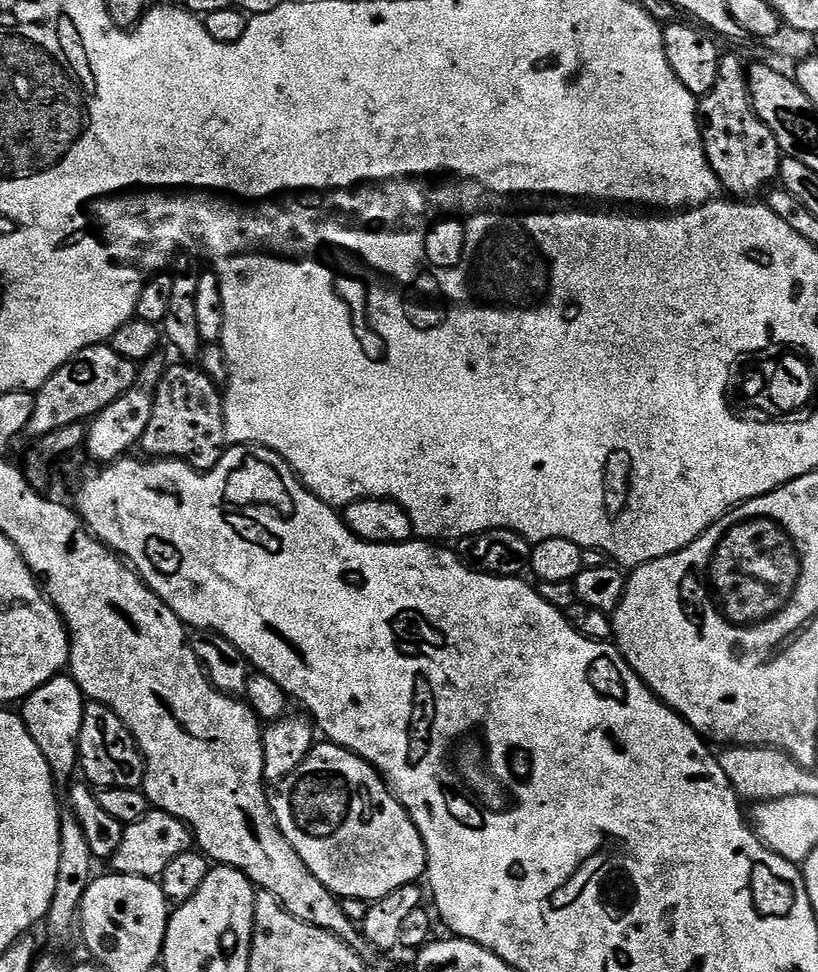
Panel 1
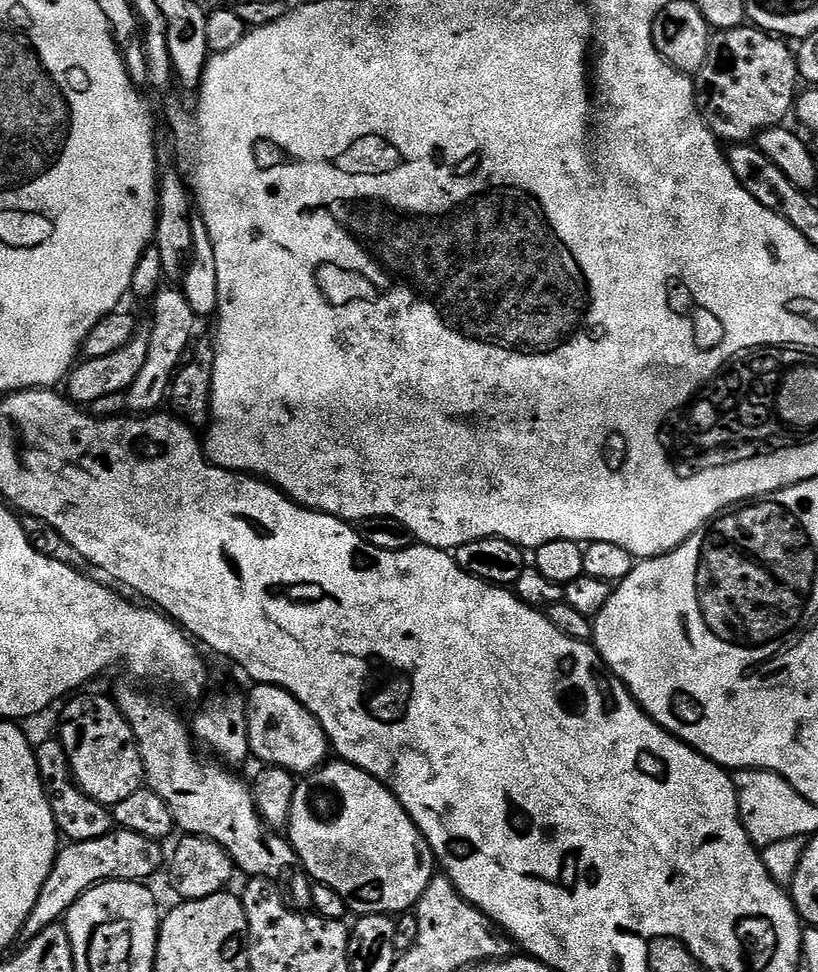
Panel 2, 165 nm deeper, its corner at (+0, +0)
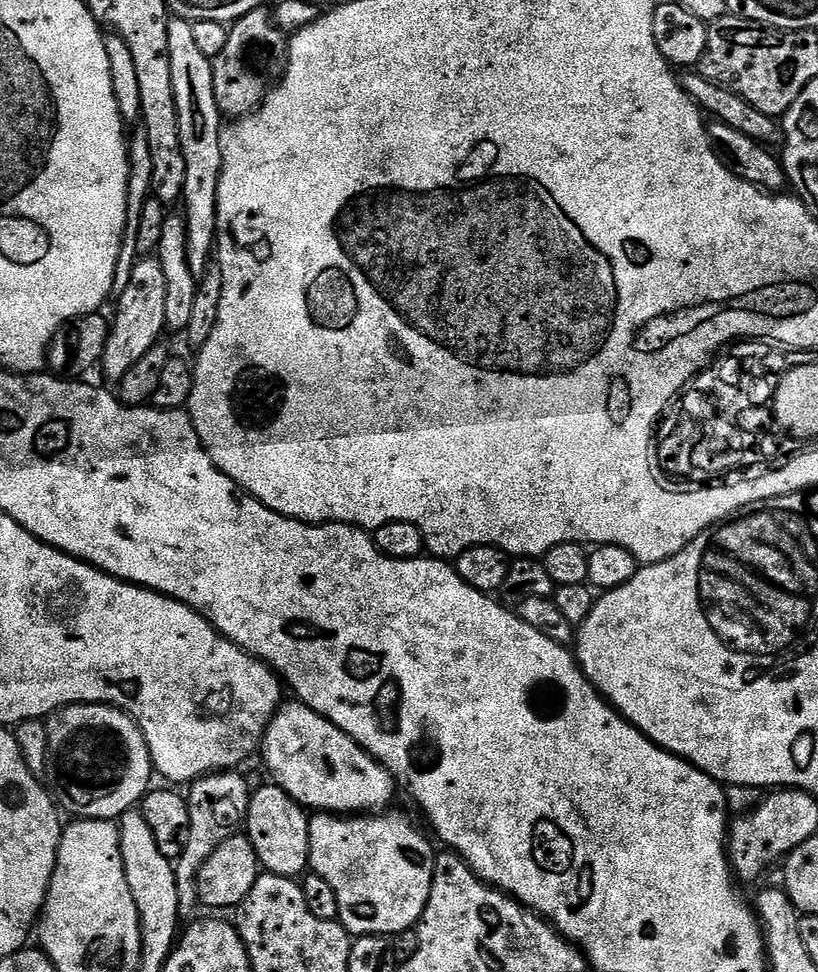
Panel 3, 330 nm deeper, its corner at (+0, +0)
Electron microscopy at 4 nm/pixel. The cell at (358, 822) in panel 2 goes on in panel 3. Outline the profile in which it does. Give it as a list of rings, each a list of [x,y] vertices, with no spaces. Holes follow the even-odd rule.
[[[384,810],[379,814],[316,814],[308,822],[308,863],[311,871],[326,878],[326,883],[334,889],[338,898],[339,921],[353,937],[391,938],[415,929],[430,898],[437,849],[432,849],[433,841],[428,841],[406,817],[392,811]]]

